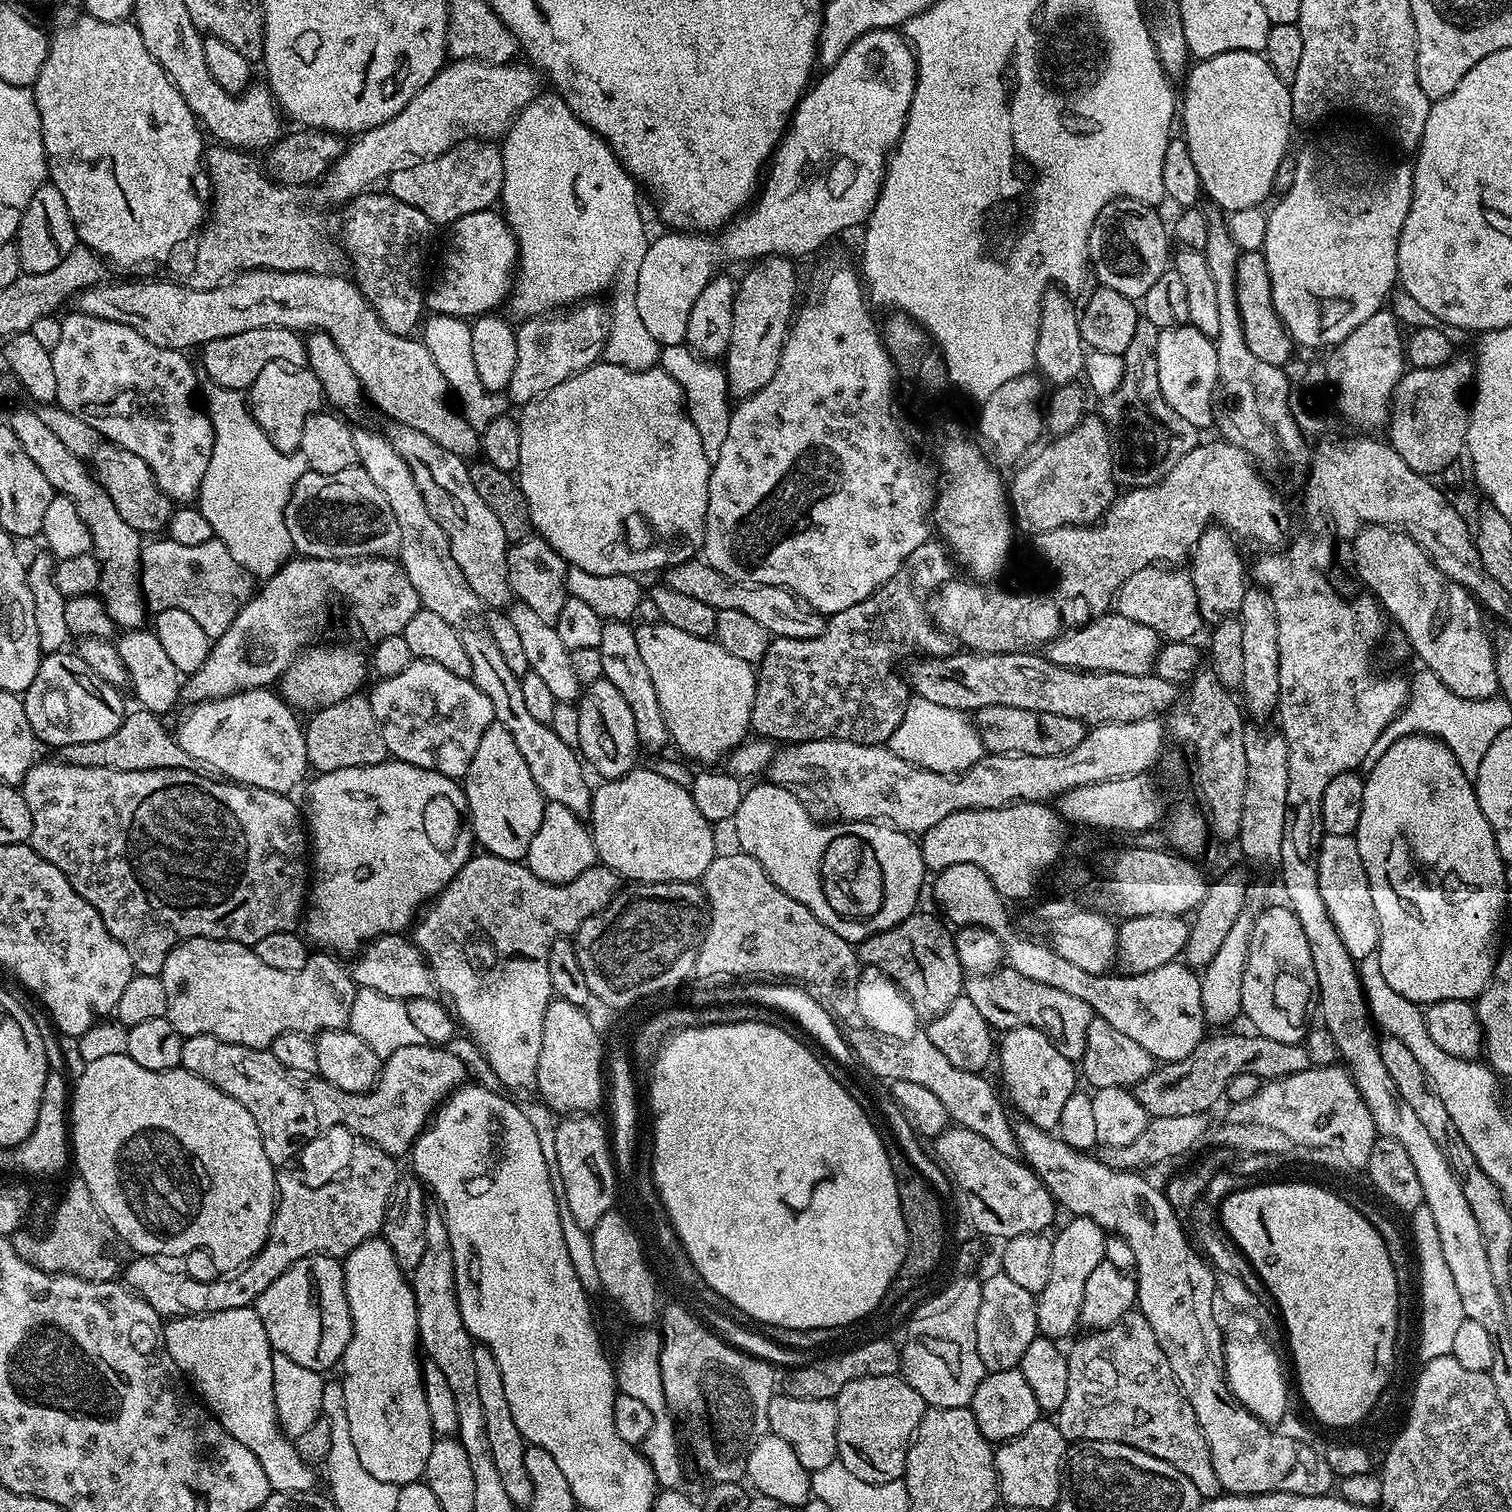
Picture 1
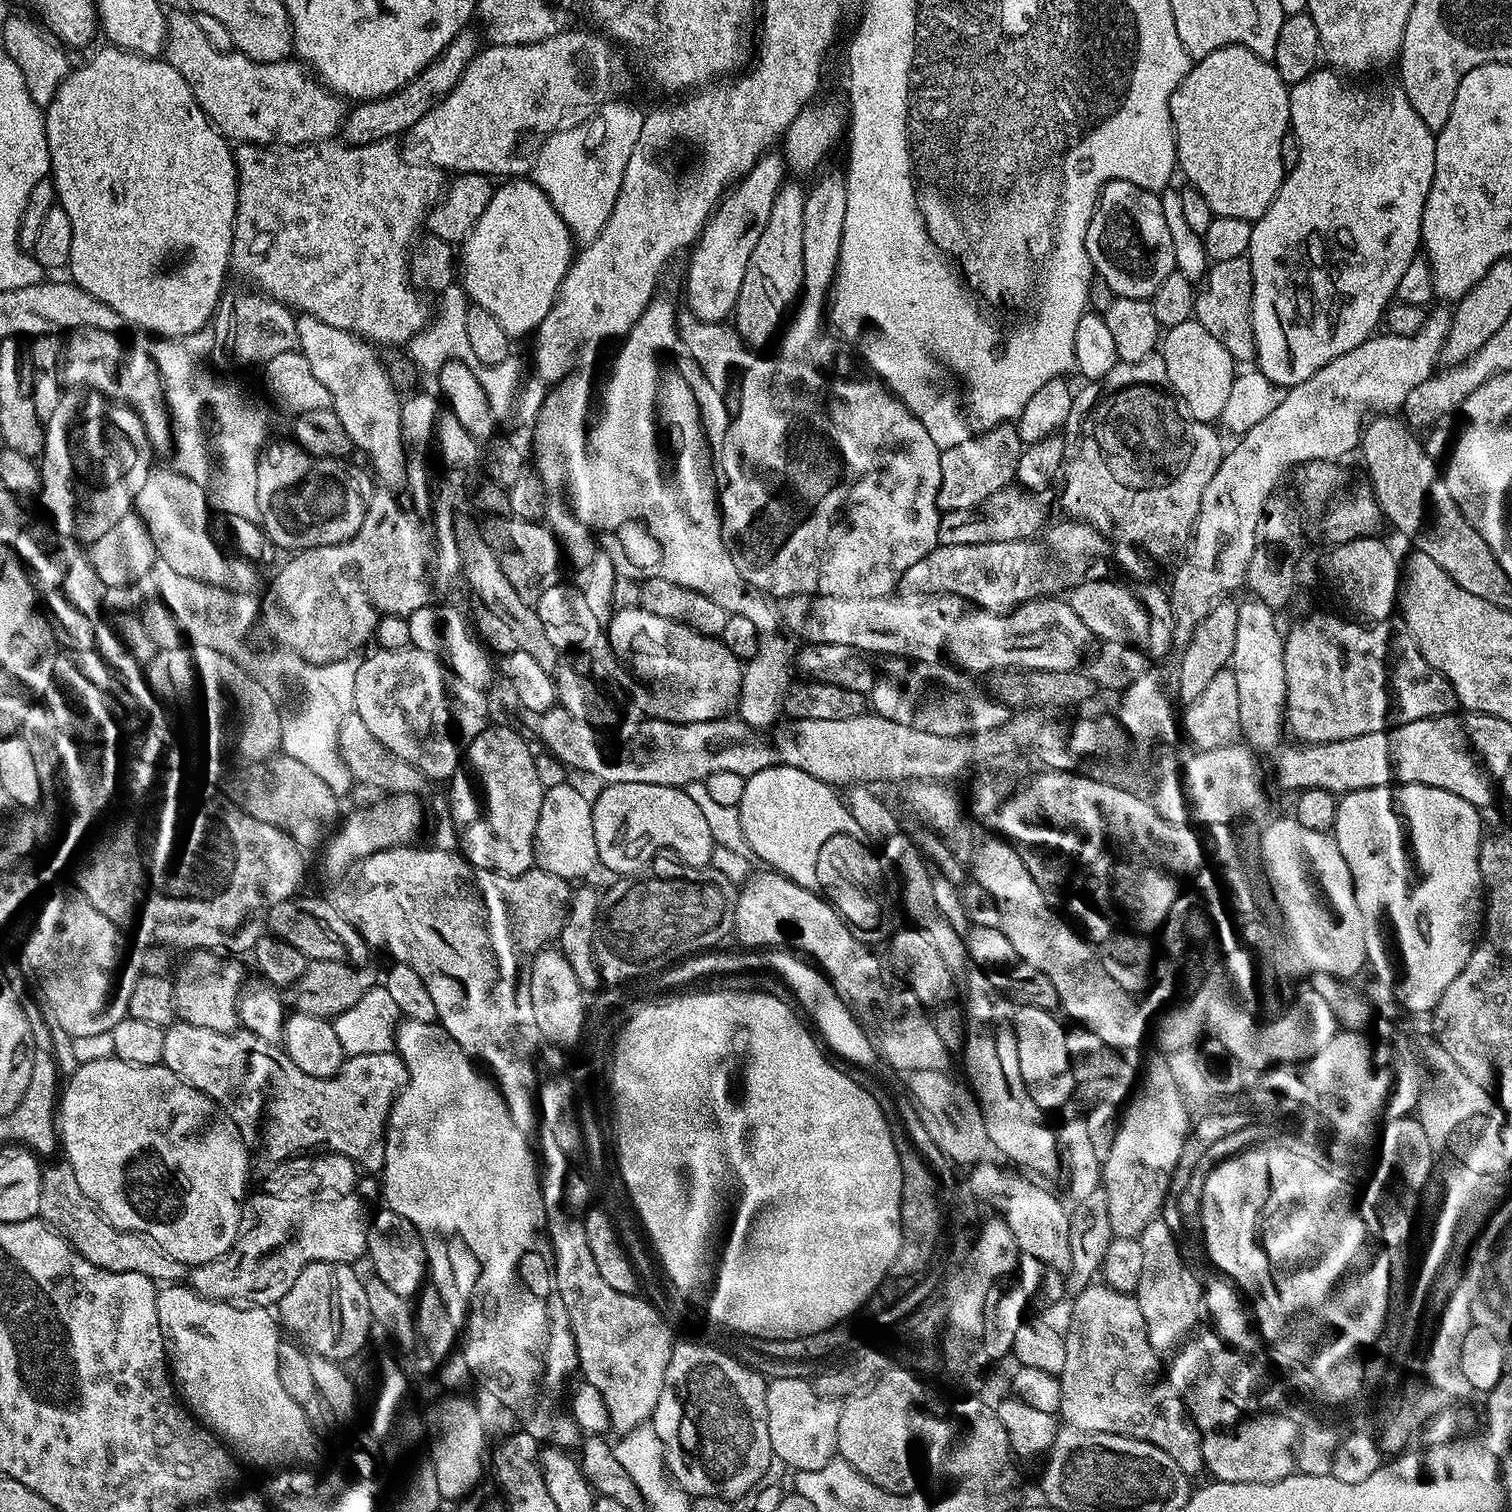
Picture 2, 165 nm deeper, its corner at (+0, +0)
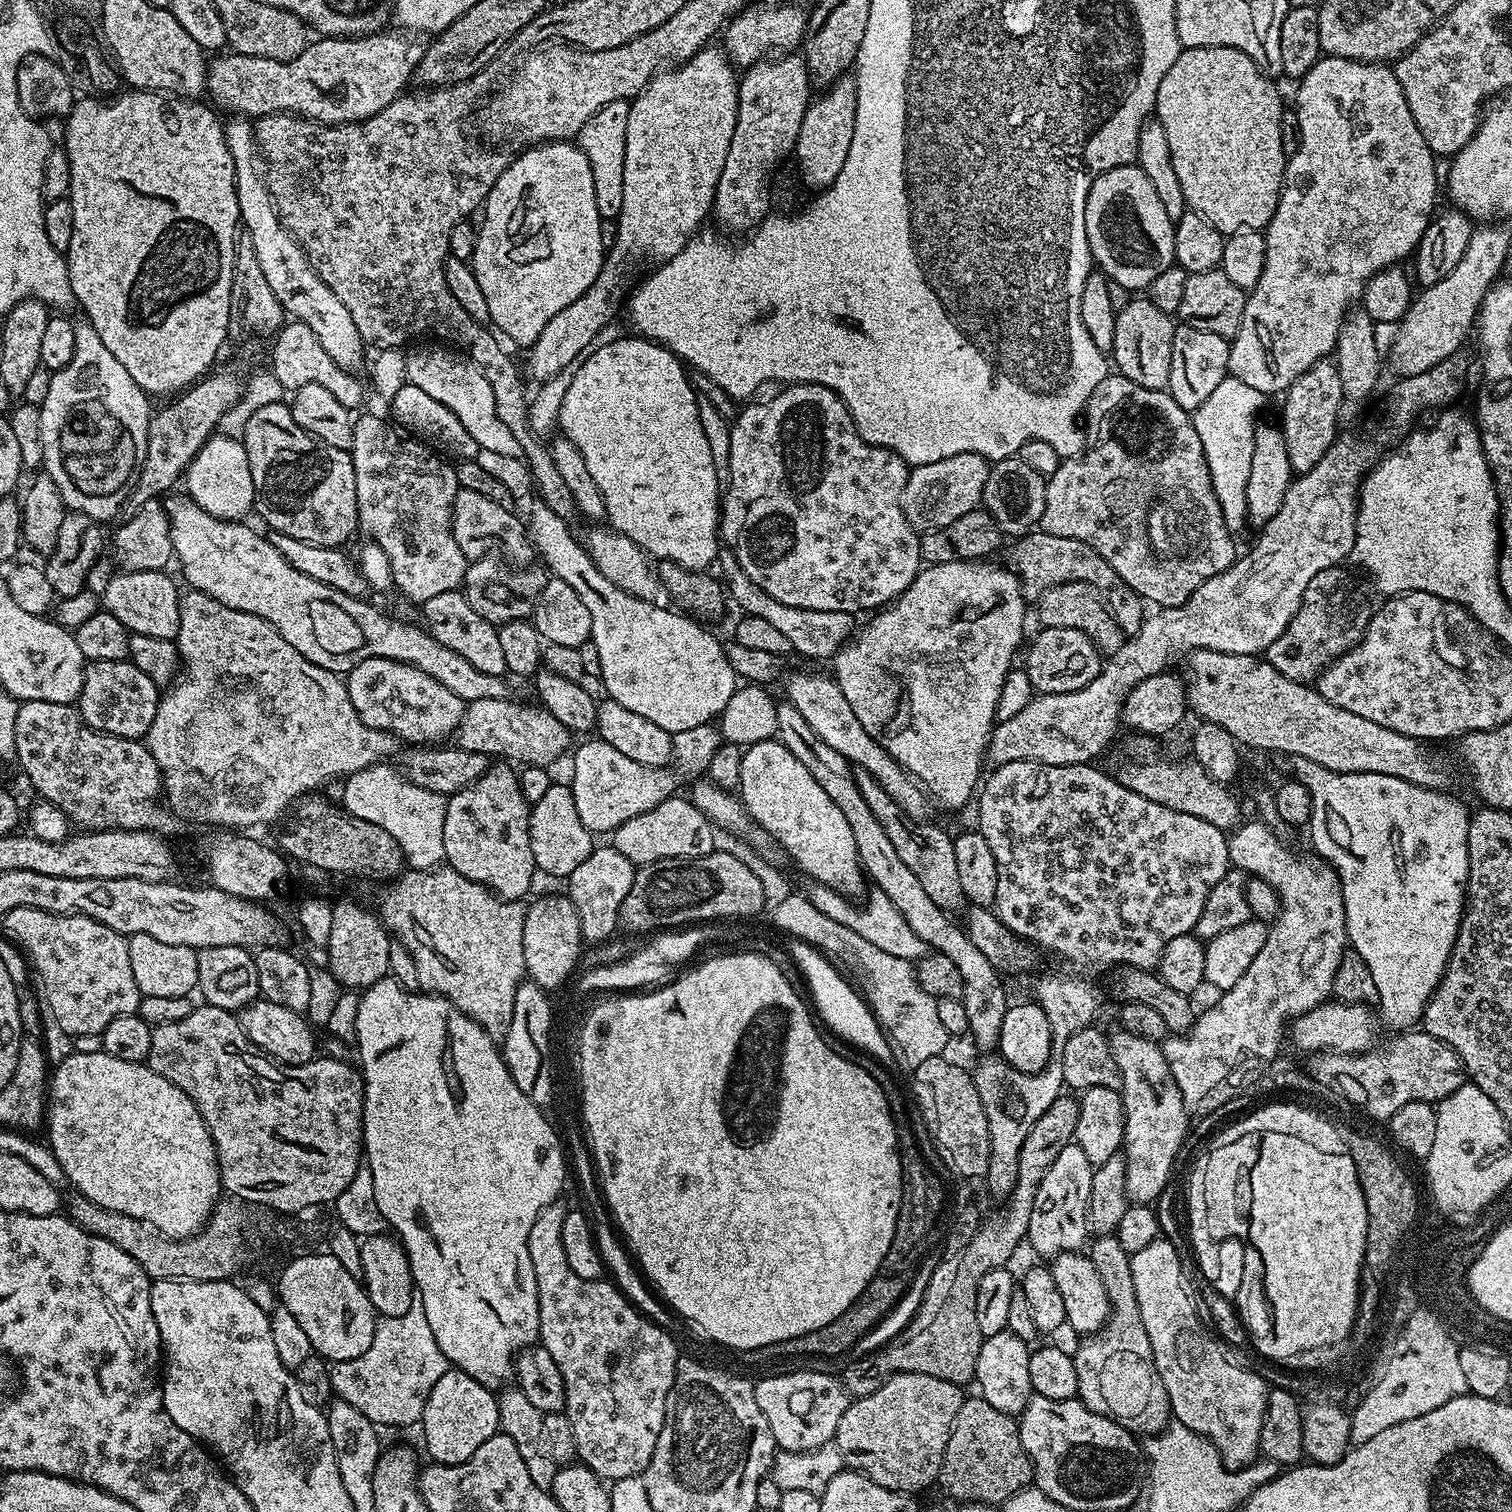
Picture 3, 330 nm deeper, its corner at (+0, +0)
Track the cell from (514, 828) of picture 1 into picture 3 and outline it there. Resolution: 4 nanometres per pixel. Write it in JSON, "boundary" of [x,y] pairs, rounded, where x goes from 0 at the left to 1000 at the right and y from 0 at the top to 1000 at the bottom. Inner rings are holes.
{"boundary":[[[326,505],[313,519],[296,527],[295,544],[292,546],[296,573],[321,585],[333,595],[346,596],[352,587],[352,581],[356,579],[351,562],[350,536],[342,510],[335,505]]]}

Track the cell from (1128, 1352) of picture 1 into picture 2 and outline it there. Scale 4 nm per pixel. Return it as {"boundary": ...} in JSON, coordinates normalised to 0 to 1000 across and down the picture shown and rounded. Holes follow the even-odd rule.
{"boundary":[[[723,848],[711,855],[710,860],[709,871],[704,881],[705,901],[700,909],[700,938],[714,947],[749,950],[761,954],[774,962],[786,977],[796,974],[794,946],[780,923],[769,911],[769,899],[761,890],[758,872],[755,872],[755,864],[751,856]]]}

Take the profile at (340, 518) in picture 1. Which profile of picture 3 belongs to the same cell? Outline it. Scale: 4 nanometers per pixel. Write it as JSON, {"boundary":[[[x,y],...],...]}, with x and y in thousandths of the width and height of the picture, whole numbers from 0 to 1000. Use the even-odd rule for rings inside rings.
{"boundary":[[[188,266],[177,267],[168,271],[161,282],[160,293],[167,316],[169,338],[172,338],[173,343],[178,347],[180,352],[192,353],[192,356],[197,356],[208,361],[224,362],[229,360],[233,351],[236,351],[238,343],[232,298],[216,295],[216,292],[208,291],[205,287],[202,287],[194,279],[192,269]]]}

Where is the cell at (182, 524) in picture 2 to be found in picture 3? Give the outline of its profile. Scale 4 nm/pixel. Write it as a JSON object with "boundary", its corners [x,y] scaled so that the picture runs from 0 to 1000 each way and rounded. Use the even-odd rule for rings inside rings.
{"boundary":[[[114,327],[108,331],[108,335],[111,339],[112,356],[114,357],[116,372],[119,372],[122,381],[125,384],[126,388],[130,392],[135,392],[139,396],[147,398],[147,401],[152,401],[155,403],[160,403],[163,406],[171,406],[200,435],[208,438],[208,440],[213,440],[213,443],[218,443],[223,446],[229,446],[234,440],[242,438],[245,435],[258,435],[263,438],[269,438],[286,448],[290,448],[296,456],[300,456],[308,464],[316,462],[328,462],[329,463],[337,462],[335,449],[333,447],[327,446],[319,446],[319,443],[315,442],[312,438],[308,438],[306,433],[300,433],[298,427],[292,427],[286,421],[286,419],[278,415],[275,413],[267,413],[265,410],[259,410],[253,407],[246,399],[243,399],[243,396],[226,393],[226,390],[221,390],[205,380],[200,380],[200,377],[194,377],[184,364],[181,364],[179,356],[177,354],[171,354],[164,345],[158,344],[146,344],[138,340],[133,335],[125,330],[124,327],[116,328]]]}

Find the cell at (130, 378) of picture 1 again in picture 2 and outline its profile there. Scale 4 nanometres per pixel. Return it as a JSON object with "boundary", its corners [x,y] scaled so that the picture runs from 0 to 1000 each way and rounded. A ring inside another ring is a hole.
{"boundary":[[[52,217],[44,220],[40,231],[38,249],[43,255],[55,255],[66,259],[73,265],[85,268],[91,274],[97,284],[101,300],[113,300],[114,276],[111,274],[111,267],[108,265],[108,251],[103,243],[103,237],[95,233],[84,230],[76,220],[68,220],[64,217]]]}

